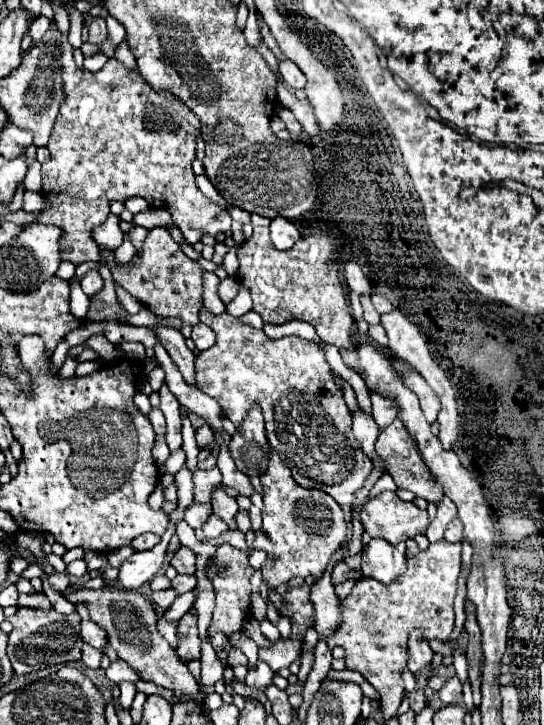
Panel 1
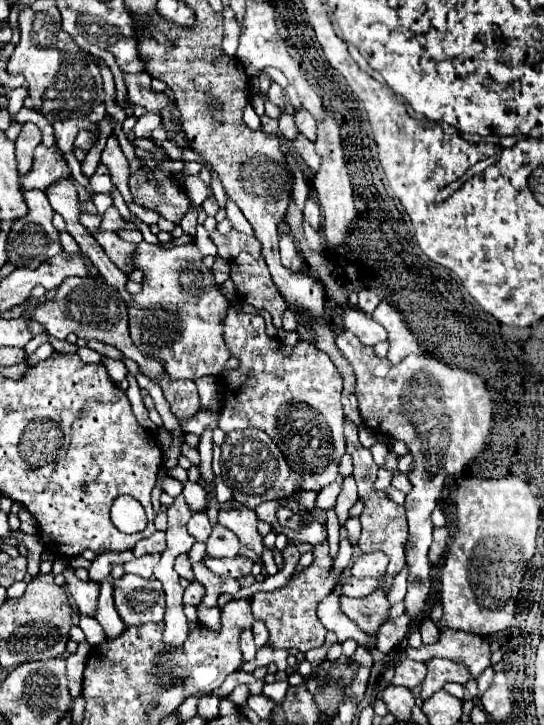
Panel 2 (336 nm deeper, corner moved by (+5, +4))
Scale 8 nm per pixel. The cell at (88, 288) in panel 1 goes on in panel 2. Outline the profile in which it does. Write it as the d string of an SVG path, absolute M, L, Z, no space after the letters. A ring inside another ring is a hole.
M140 242L134 254L134 266L136 270L144 272L144 288L140 292L140 296L132 298L132 304L128 304L128 318L130 318L130 334L134 344L144 352L154 356L170 374L170 378L174 380L196 380L202 376L218 376L224 370L224 364L230 358L230 350L224 344L222 338L222 318L228 310L228 300L222 296L220 286L216 286L212 272L202 266L202 254L198 252L196 244L184 244L184 246L174 246L174 248L162 248L158 244L148 244L148 242ZM194 262L200 272L204 274L204 282L200 288L190 286L190 290L182 288L182 284L178 282L178 272L188 264Z

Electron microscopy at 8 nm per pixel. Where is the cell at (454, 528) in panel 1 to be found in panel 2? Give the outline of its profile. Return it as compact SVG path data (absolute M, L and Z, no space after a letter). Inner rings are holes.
M434 528L434 542L430 546L430 562L436 564L440 560L440 556L444 554L448 546L448 530L446 528Z

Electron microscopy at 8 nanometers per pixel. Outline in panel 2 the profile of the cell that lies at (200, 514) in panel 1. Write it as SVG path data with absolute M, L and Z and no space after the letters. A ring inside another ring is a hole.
M154 532L150 538L144 538L134 546L134 556L162 552L164 546L166 546L166 534L164 532Z

